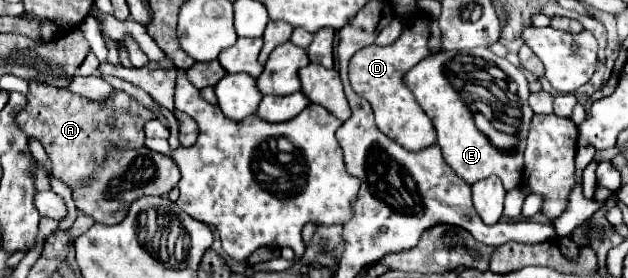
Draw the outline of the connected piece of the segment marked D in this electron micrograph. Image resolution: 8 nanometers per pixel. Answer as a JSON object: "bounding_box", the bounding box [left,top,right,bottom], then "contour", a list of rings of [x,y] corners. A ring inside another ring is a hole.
{"bounding_box":[349,19,435,151],"contour":[[[413,19],[405,25],[401,37],[393,45],[363,47],[349,61],[351,87],[371,103],[377,127],[387,137],[391,137],[393,141],[397,141],[401,147],[405,147],[409,151],[419,151],[419,149],[435,143],[435,131],[433,131],[431,119],[421,111],[413,93],[401,81],[403,79],[401,75],[405,75],[415,63],[419,63],[421,59],[425,59],[429,55],[427,39],[429,39],[427,25]]]}

